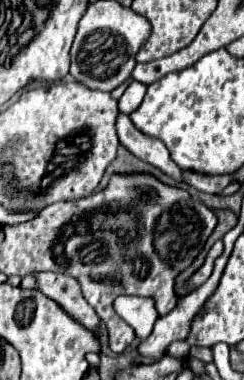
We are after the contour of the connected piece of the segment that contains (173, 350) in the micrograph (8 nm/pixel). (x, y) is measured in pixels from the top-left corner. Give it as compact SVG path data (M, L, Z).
M171 342L163 356L173 356L177 360L185 360L187 354L189 354L189 350L191 350L191 346L187 342Z

